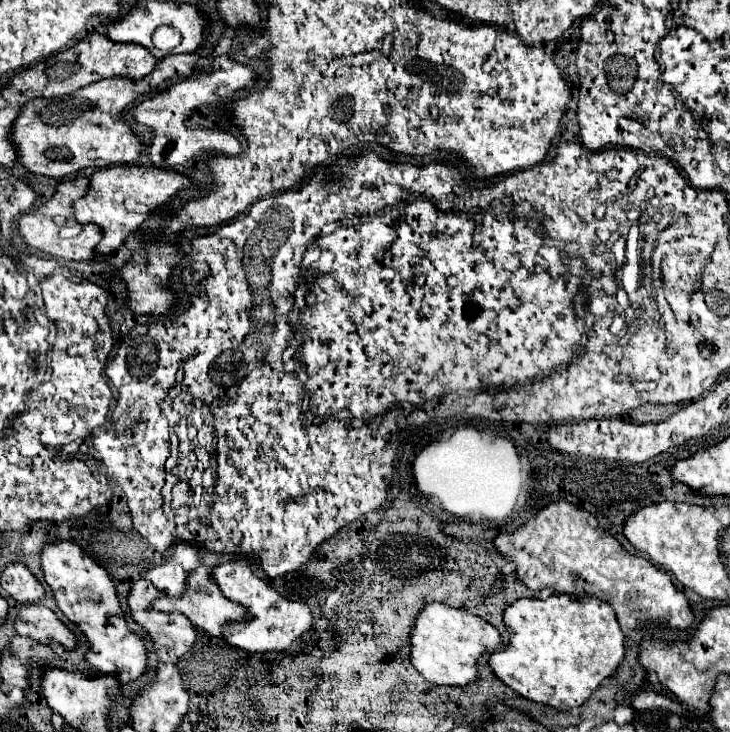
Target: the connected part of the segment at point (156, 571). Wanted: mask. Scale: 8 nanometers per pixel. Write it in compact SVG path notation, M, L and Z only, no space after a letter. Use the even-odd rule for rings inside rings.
M159 564L147 570L145 578L161 592L165 592L167 596L181 596L181 592L185 590L185 580L187 580L189 572L185 568L181 568L179 564Z

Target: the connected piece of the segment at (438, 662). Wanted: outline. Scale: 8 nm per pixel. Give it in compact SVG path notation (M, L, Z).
M433 602L425 604L417 614L417 620L411 628L409 644L411 644L409 660L425 680L429 680L431 684L465 686L477 680L477 668L475 668L477 656L487 652L487 646L501 644L501 636L483 618L467 610L447 606L443 602Z

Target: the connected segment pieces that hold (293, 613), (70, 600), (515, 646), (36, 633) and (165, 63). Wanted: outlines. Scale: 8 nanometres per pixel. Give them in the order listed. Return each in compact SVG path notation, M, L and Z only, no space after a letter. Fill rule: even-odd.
M231 558L225 564L219 564L211 570L211 580L221 588L223 596L241 604L247 614L239 622L227 622L223 626L221 638L243 652L259 654L259 652L281 652L287 650L301 634L313 628L311 610L301 602L291 602L279 596L263 578L259 578L247 558Z
M53 542L41 550L41 570L47 586L53 590L53 598L59 610L85 634L89 652L85 662L99 674L113 674L117 682L125 684L139 678L145 672L145 646L143 640L133 634L119 608L117 590L103 566L87 556L75 542Z
M551 594L547 600L519 598L503 612L509 628L509 644L489 656L493 674L519 696L571 710L581 706L593 690L609 678L625 654L625 640L613 608L597 598L571 598Z
M17 604L15 630L19 636L39 640L41 644L59 642L65 650L73 650L77 644L75 634L55 616L55 612L41 604Z
M169 54L161 58L149 78L177 78L189 76L199 58L195 54Z

